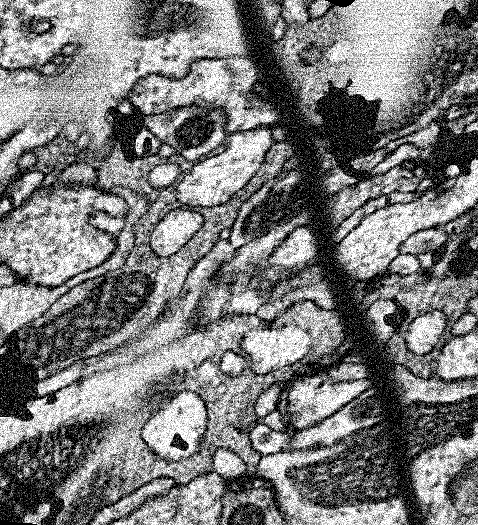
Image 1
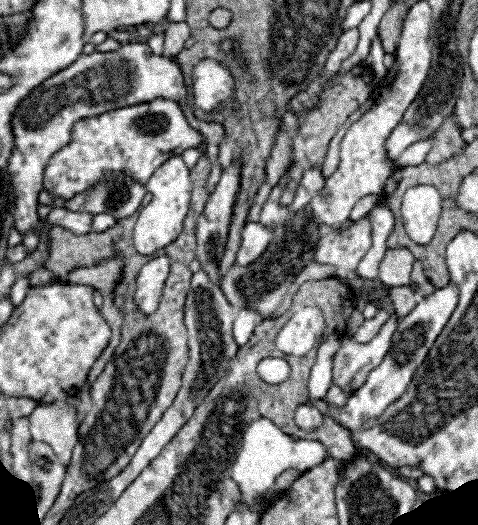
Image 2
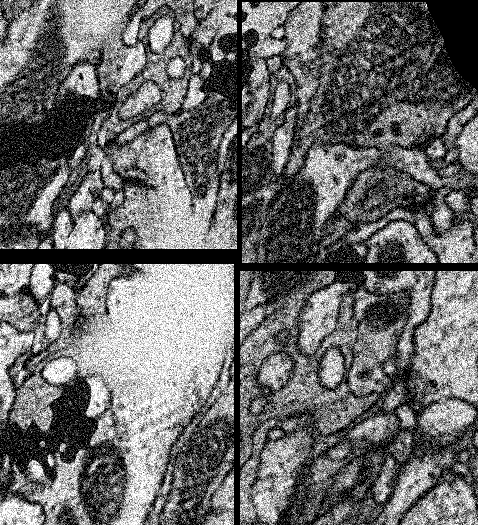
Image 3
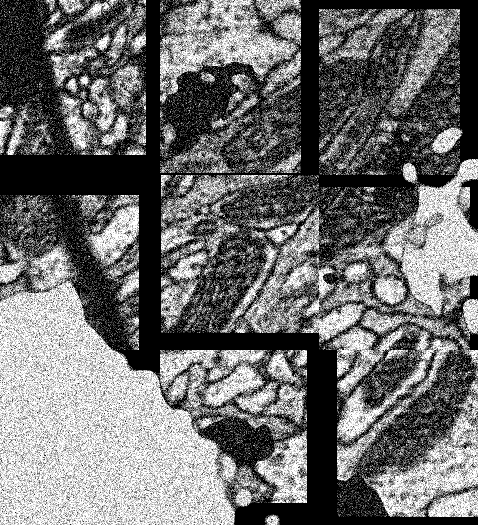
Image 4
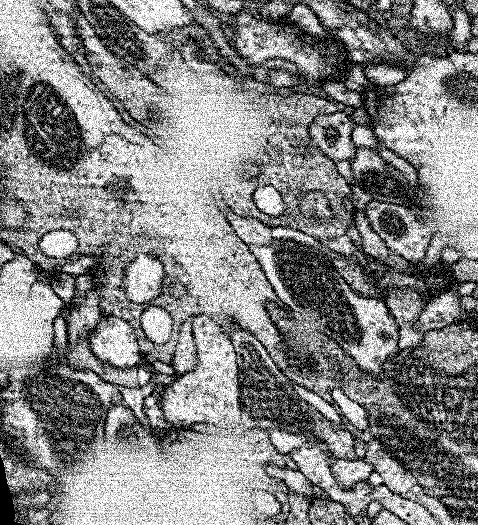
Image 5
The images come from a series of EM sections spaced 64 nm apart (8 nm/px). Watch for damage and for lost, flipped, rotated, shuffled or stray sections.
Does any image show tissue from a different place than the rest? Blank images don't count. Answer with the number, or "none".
none

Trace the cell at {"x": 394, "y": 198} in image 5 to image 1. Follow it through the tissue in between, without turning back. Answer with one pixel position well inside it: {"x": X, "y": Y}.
{"x": 194, "y": 132}

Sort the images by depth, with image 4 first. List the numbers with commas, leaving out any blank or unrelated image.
4, 2, 1, 3, 5

